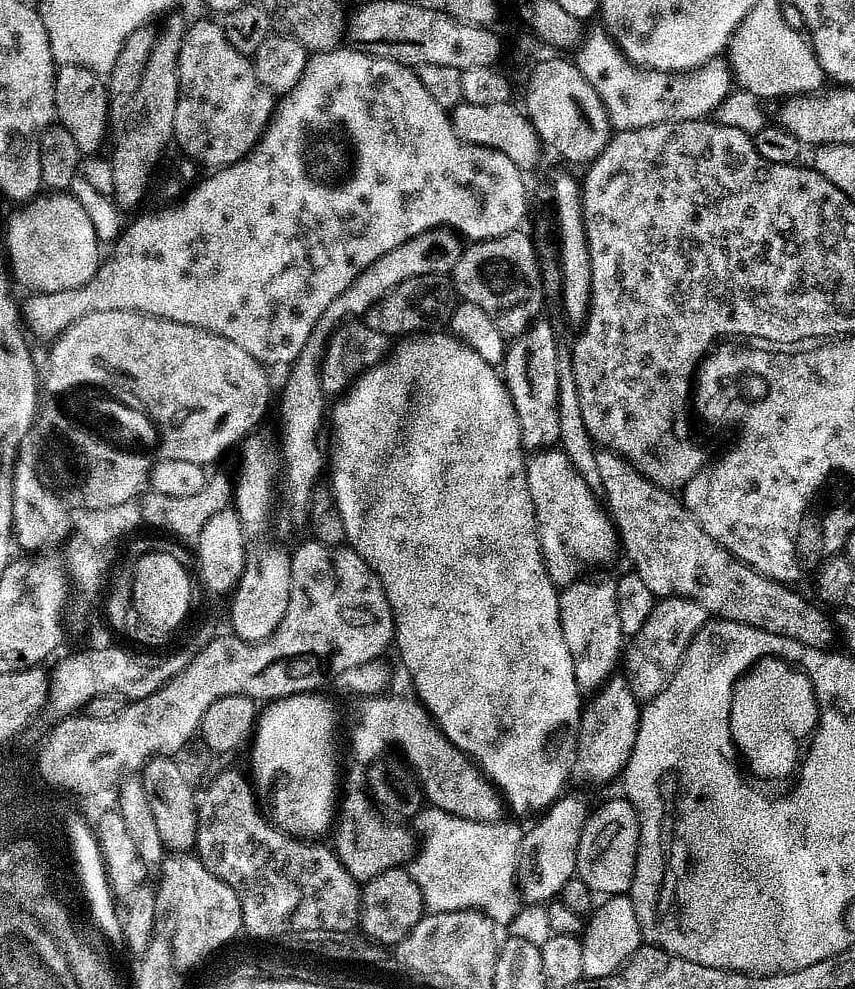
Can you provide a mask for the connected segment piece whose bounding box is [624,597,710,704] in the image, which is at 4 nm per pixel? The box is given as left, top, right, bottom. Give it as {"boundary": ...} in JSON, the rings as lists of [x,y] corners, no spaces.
{"boundary":[[[669,597],[657,603],[652,616],[648,618],[641,632],[633,637],[624,656],[631,674],[630,683],[641,703],[646,704],[654,700],[669,688],[670,682],[676,677],[685,660],[691,642],[709,622],[708,611],[693,600]]]}

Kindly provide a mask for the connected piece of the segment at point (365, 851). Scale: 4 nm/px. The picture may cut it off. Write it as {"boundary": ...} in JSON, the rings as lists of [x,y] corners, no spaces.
{"boundary":[[[352,792],[345,800],[343,797],[340,804],[341,814],[344,823],[355,822],[355,836],[352,838],[346,831],[340,831],[336,836],[334,851],[356,881],[361,884],[368,883],[394,868],[405,867],[412,862],[418,844],[417,835],[408,826],[400,826],[382,817],[383,809],[375,804],[369,793],[367,796],[364,792]]]}

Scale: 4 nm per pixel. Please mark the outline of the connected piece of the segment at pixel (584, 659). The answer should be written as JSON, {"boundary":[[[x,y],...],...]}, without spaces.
{"boundary":[[[586,580],[576,581],[563,589],[560,596],[560,605],[563,636],[566,638],[566,642],[571,648],[572,657],[575,660],[575,674],[578,678],[580,689],[584,692],[588,692],[588,690],[592,690],[591,692],[599,691],[617,673],[616,668],[618,664],[621,665],[626,646],[626,637],[623,634],[623,626],[619,614],[617,585],[613,581],[611,583],[586,582]]]}

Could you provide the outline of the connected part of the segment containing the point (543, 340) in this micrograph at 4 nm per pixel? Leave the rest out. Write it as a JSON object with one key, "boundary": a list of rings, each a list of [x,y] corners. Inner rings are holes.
{"boundary":[[[545,322],[532,325],[524,336],[514,340],[520,352],[512,348],[502,367],[502,379],[508,385],[508,393],[518,414],[523,442],[526,448],[550,450],[557,447],[561,438],[560,375],[558,374],[561,341],[556,341],[556,332]]]}

